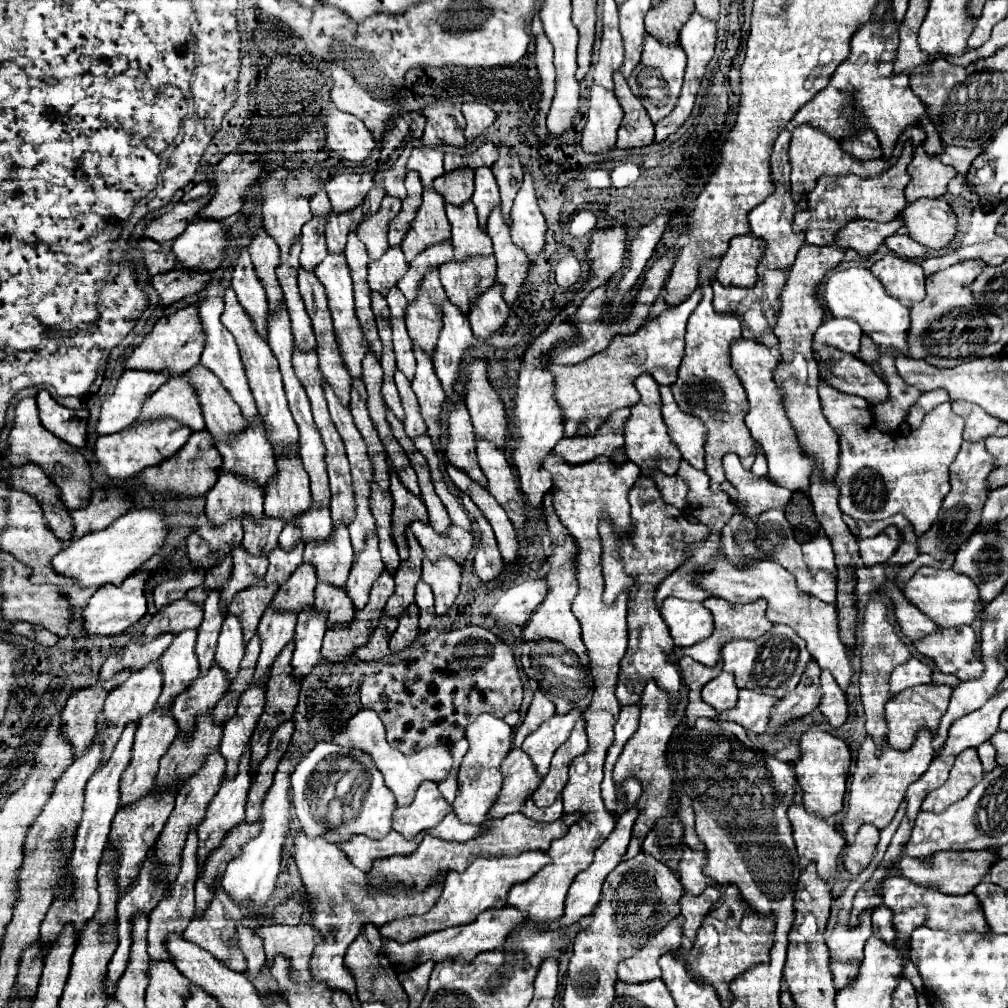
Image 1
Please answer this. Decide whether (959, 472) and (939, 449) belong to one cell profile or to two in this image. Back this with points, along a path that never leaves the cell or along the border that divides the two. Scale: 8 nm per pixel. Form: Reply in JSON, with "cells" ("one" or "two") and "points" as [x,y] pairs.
{"cells":"two","points":[[918,537],[925,534],[937,520],[944,498],[947,498],[948,492],[951,489],[949,467],[956,459],[963,441]]}

